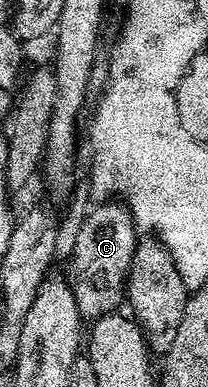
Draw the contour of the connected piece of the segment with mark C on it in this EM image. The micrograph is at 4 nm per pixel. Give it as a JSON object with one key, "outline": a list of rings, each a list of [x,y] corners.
{"outline":[[[100,202],[89,211],[78,233],[74,254],[70,257],[70,283],[81,316],[95,322],[100,317],[117,311],[121,307],[119,304],[125,303],[128,271],[136,253],[137,243],[136,223],[123,203]]]}

